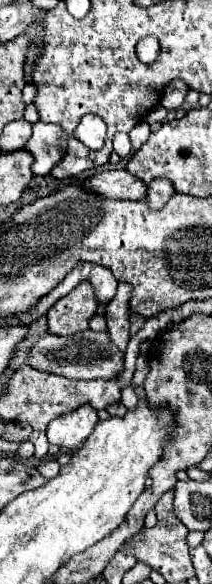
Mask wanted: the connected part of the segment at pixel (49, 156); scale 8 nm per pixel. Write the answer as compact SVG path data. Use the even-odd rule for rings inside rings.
M45 122L33 124L33 136L25 144L25 150L33 156L33 174L45 176L53 170L53 166L57 166L57 162L63 158L63 150L59 146L65 140L67 134L63 134L63 128Z

